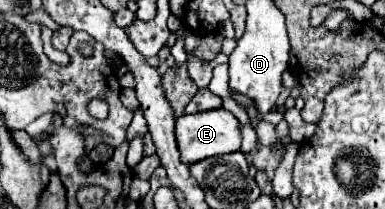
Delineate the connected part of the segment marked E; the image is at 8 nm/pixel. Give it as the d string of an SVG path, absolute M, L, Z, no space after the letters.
M224 107L194 113L194 115L182 115L176 119L176 139L178 139L182 163L188 163L188 165L196 163L198 159L234 153L234 151L240 151L240 143L242 143L240 121Z

